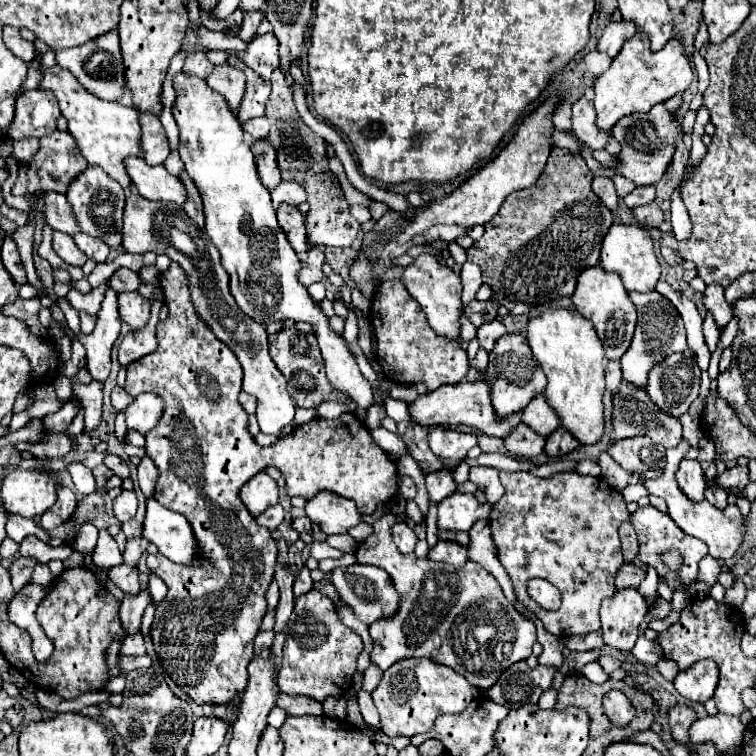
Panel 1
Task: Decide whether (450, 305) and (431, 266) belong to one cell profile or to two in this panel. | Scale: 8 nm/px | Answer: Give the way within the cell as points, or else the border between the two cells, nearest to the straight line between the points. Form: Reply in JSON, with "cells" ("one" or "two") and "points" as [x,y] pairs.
{"cells":"one","points":[[438,286]]}

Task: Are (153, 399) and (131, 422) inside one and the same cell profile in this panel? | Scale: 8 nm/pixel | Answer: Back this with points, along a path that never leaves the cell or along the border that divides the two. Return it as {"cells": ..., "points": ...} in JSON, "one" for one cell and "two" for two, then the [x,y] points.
{"cells":"one","points":[[140,409]]}

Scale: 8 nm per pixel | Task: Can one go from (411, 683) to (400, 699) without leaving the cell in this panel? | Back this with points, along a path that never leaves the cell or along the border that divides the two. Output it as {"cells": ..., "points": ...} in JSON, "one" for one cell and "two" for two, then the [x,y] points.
{"cells":"one","points":[[404,689]]}

